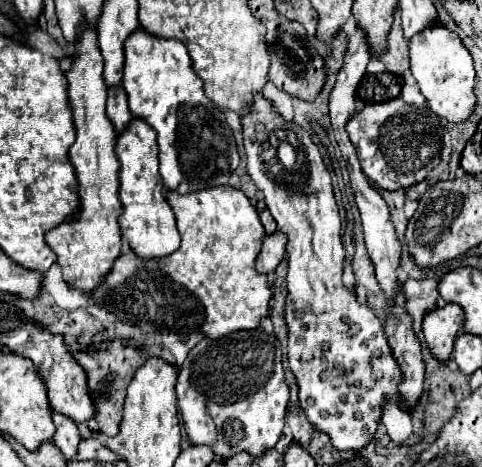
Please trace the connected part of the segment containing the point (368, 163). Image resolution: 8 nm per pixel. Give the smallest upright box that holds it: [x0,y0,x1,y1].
[347,98,441,190]

